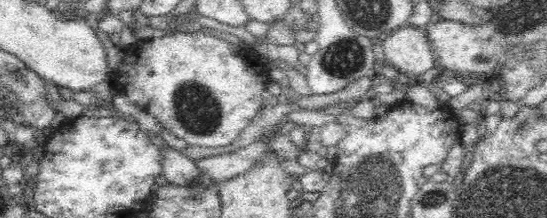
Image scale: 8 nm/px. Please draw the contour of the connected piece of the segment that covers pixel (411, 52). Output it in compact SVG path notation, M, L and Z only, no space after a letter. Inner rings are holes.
M398 26L383 38L382 47L384 49L385 64L396 67L399 74L408 75L412 81L422 80L426 76L436 73L434 68L435 57L430 49L425 30L418 29L416 26Z

